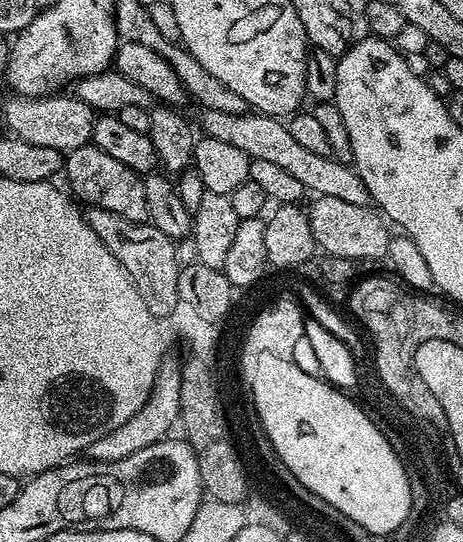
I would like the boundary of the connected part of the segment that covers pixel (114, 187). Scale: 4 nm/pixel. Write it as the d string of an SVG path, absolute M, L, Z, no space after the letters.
M88 144L68 152L65 157L65 178L71 184L70 192L80 202L88 201L88 206L105 211L113 211L130 221L147 221L147 204L143 177L135 173L125 163L117 163L96 145Z

